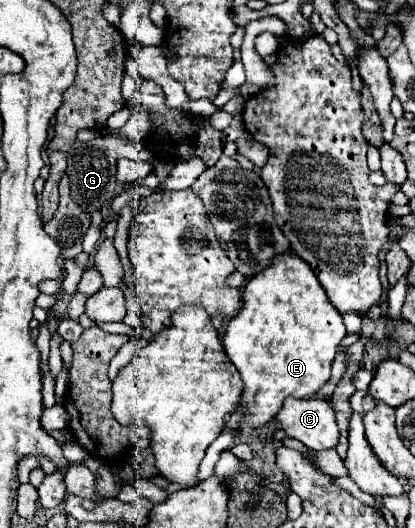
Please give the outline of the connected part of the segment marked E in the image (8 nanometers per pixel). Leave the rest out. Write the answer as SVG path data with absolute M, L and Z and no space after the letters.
M278 255L274 265L254 275L242 289L242 303L242 311L228 321L222 345L226 357L234 363L244 383L238 409L248 415L246 425L258 429L278 415L286 397L314 397L316 391L330 379L330 367L340 341L346 337L346 327L340 313L334 311L334 305L326 299L326 291L322 291L322 285L314 271L310 271L310 265L296 255Z

